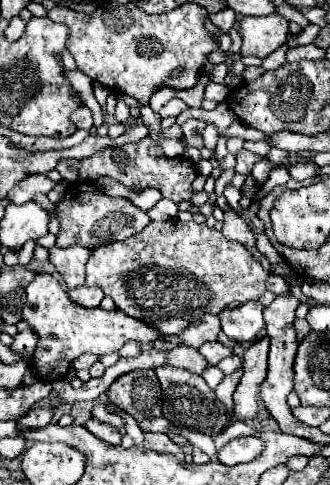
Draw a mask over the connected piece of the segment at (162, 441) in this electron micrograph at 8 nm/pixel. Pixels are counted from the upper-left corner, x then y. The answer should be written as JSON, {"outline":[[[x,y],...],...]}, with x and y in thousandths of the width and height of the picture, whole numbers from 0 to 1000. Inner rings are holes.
{"outline":[[[458,895],[458,913],[436,909],[439,928],[476,928],[476,932],[518,932],[530,936],[536,944],[555,944],[555,928],[542,920],[530,920],[518,911],[518,903],[506,895]]]}

